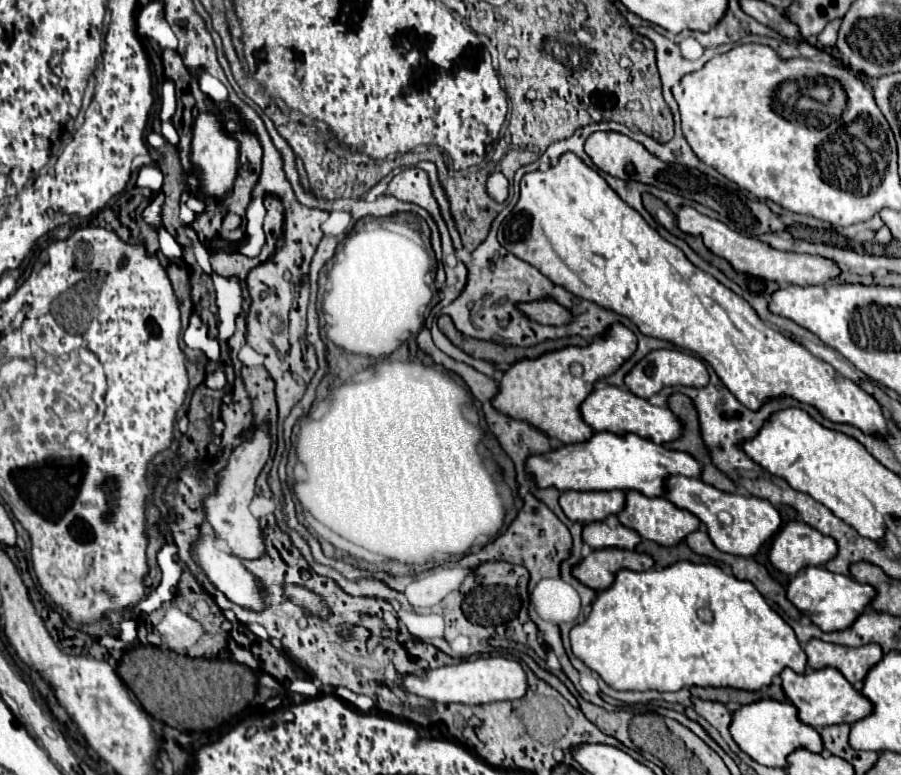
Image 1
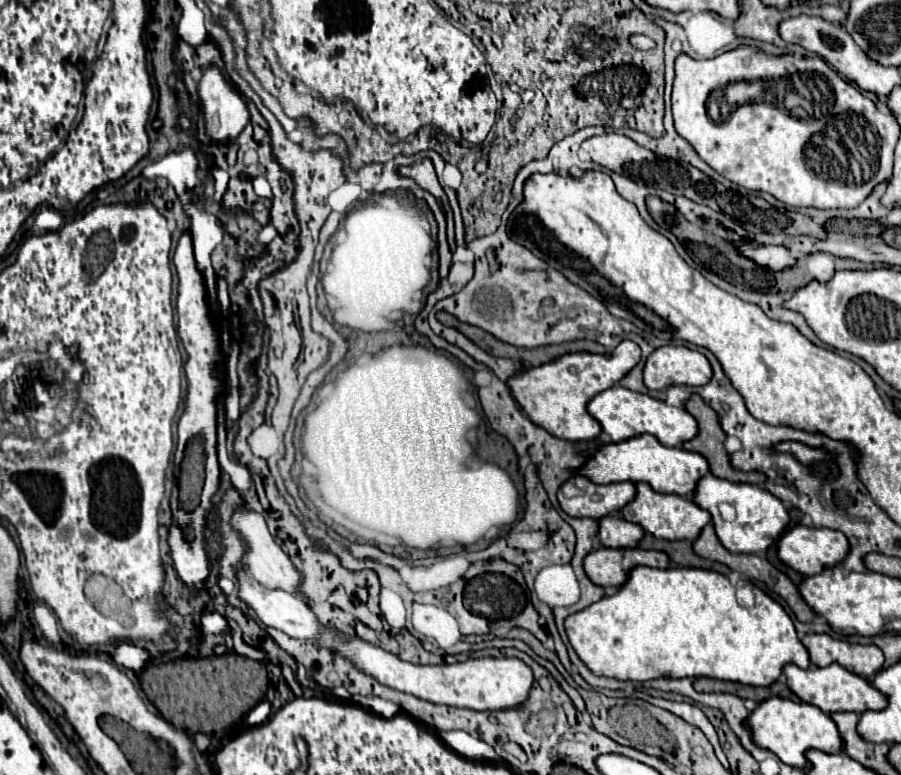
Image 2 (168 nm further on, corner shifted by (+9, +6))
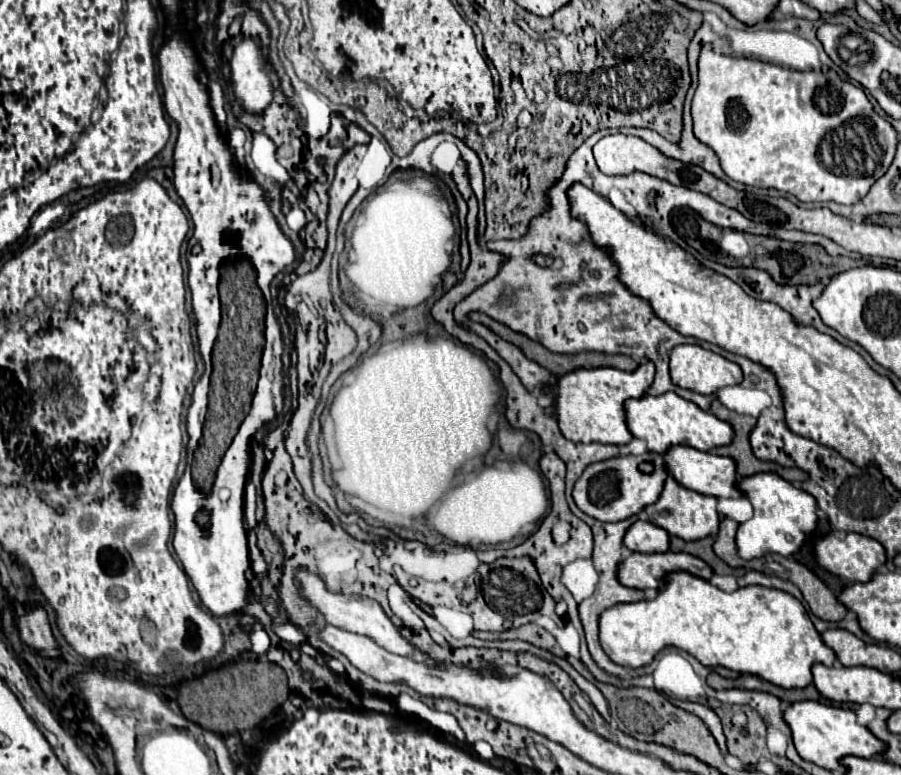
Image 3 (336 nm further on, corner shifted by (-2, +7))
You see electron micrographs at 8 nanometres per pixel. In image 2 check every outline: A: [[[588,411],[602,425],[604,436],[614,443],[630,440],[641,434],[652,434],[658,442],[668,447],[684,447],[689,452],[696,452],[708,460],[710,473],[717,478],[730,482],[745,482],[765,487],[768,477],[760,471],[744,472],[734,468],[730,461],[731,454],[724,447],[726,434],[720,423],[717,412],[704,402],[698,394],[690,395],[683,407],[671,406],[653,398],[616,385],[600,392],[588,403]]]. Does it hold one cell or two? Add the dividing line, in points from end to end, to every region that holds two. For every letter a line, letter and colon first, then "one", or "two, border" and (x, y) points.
A: two, border (684, 406), (695, 419), (698, 429), (696, 434), (683, 446)

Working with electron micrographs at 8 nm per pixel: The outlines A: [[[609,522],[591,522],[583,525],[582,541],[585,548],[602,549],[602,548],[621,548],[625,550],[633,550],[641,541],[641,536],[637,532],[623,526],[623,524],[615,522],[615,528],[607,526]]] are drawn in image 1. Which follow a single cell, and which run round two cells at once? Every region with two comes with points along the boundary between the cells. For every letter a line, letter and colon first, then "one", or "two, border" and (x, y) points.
A: one

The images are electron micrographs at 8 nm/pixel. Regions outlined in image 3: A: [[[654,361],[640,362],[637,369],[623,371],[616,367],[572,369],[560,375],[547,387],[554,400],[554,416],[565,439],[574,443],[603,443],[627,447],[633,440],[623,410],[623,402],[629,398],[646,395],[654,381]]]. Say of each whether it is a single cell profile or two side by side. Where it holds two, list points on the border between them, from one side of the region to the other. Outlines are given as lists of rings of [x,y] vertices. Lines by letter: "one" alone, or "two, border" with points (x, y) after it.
A: one

